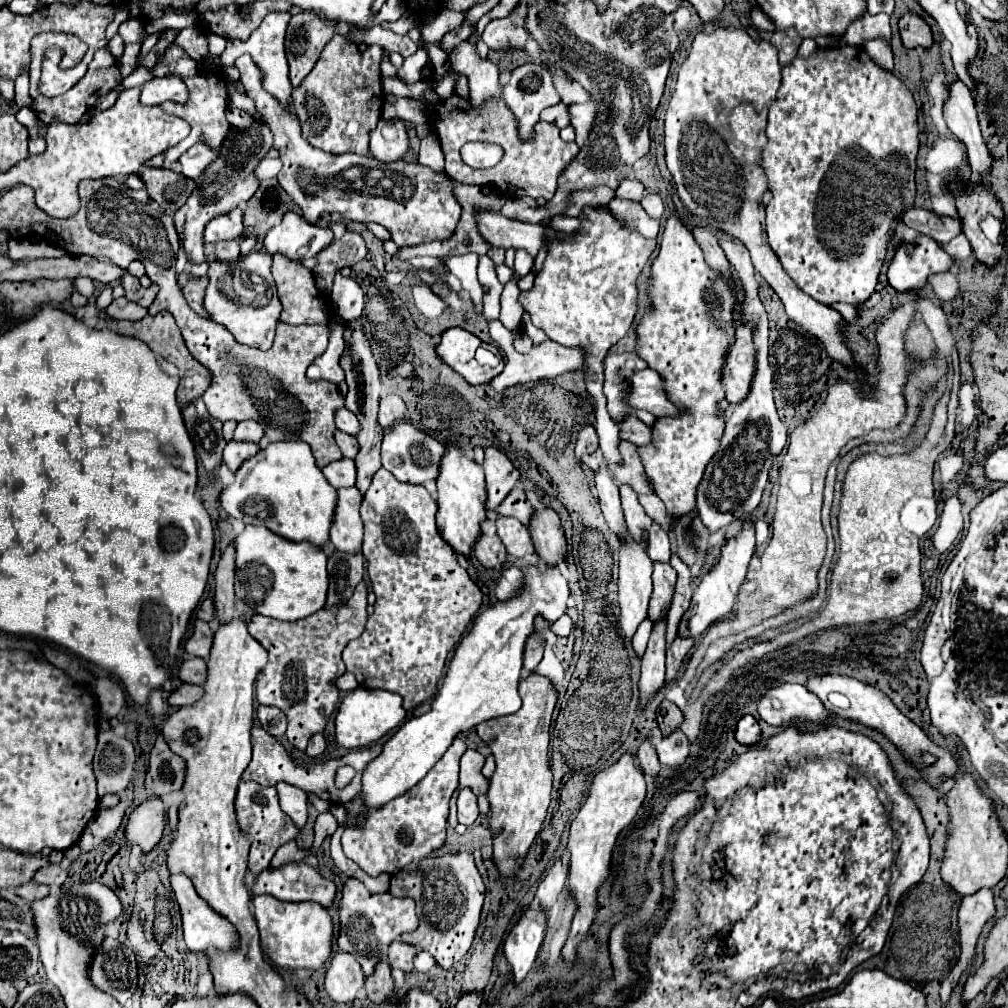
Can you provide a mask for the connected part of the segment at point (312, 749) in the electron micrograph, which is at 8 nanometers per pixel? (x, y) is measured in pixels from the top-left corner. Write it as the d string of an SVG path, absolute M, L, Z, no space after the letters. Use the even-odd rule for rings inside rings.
M314 734L314 736L310 738L310 742L308 742L306 754L308 754L310 758L316 758L316 756L320 756L324 750L326 750L326 740L324 740L324 736L322 736L322 734Z

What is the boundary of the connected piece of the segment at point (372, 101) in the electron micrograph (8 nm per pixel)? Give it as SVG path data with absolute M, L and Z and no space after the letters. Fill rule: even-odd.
M336 34L326 44L312 72L298 88L294 88L292 94L292 104L302 126L302 134L312 146L332 154L370 154L370 132L376 128L384 106L380 62L380 46L368 46L360 52L358 44L352 42L348 34ZM352 120L358 120L358 130L352 130Z

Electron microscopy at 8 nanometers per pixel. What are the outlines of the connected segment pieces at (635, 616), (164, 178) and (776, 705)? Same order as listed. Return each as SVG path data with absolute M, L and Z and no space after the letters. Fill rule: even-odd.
M626 538L626 542L620 544L620 576L618 576L618 606L620 606L620 632L624 638L632 638L636 628L642 620L648 616L648 602L652 596L652 560L646 556L646 550L642 544L636 544L632 538Z
M142 168L138 174L146 182L150 198L168 214L174 214L180 206L184 206L198 186L196 180L170 168Z
M780 684L778 688L772 688L760 700L758 712L768 724L784 728L798 720L826 726L826 720L830 718L830 710L820 702L820 698L800 684Z

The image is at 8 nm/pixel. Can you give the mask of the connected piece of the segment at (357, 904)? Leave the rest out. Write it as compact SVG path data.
M350 878L344 884L340 900L340 936L338 948L352 954L366 976L374 974L376 964L386 958L388 946L404 932L414 932L418 926L416 902L412 898L394 898L392 894L370 894L360 880Z

